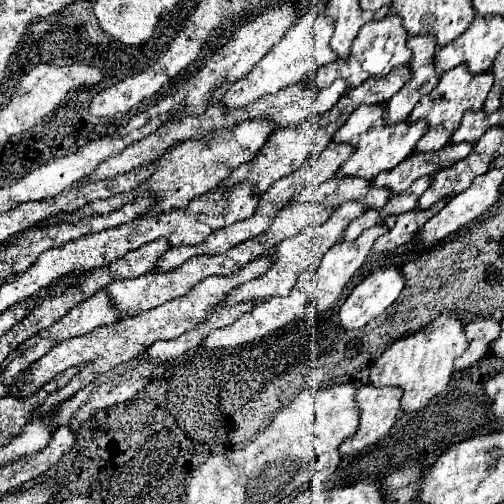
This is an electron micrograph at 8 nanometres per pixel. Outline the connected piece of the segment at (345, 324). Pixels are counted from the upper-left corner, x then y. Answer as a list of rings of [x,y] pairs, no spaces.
[[[382,266],[372,270],[348,296],[340,308],[340,324],[344,330],[358,330],[366,322],[380,316],[398,300],[398,286],[406,286],[404,272],[398,266]]]

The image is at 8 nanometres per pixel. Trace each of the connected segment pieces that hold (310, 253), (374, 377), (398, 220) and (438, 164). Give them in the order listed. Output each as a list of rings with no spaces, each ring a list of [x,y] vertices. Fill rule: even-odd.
[[[350,200],[350,202],[338,206],[334,210],[334,214],[330,216],[330,220],[324,222],[322,226],[306,226],[300,234],[280,242],[274,250],[270,250],[276,256],[274,264],[270,266],[270,272],[266,272],[264,276],[260,276],[260,278],[256,278],[252,282],[246,282],[246,284],[238,286],[234,292],[228,294],[228,298],[222,302],[222,306],[234,306],[238,302],[250,302],[250,300],[268,300],[268,298],[274,298],[274,296],[286,296],[290,292],[290,288],[294,286],[294,280],[298,278],[298,274],[306,271],[310,273],[316,272],[322,257],[342,238],[342,234],[348,228],[348,224],[354,218],[362,216],[366,210],[368,210],[366,202]]]
[[[440,314],[420,332],[394,340],[384,354],[370,366],[370,384],[374,386],[400,386],[404,390],[402,410],[414,412],[424,408],[438,392],[442,392],[452,376],[454,360],[468,348],[464,324],[456,314]]]
[[[446,196],[446,200],[438,200],[438,204],[434,204],[434,208],[412,210],[412,212],[404,212],[404,214],[398,214],[398,216],[388,216],[388,218],[384,220],[384,224],[386,224],[390,230],[376,240],[372,252],[394,250],[394,248],[410,242],[410,240],[424,228],[424,224],[444,208],[444,204],[446,204],[448,200],[450,200],[450,198]]]
[[[450,144],[450,158],[446,158],[444,150],[440,152],[414,152],[410,154],[400,166],[384,172],[382,176],[374,178],[376,186],[388,186],[394,194],[412,186],[418,176],[434,176],[436,172],[454,166],[458,160],[466,158],[472,152],[474,144]]]

